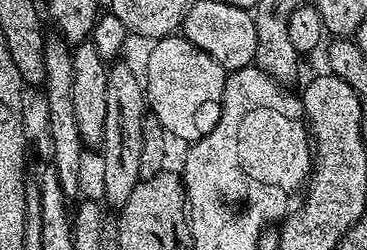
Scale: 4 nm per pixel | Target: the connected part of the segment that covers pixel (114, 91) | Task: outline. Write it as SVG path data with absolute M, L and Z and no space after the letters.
M117 61L108 68L107 121L105 122L105 199L114 209L127 205L127 197L135 193L135 185L141 179L139 161L143 153L143 121L147 114L147 100L142 80L128 67Z

